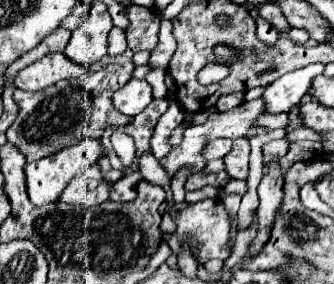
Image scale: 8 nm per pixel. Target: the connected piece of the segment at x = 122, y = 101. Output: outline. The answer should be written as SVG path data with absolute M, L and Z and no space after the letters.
M130 79L122 89L118 89L112 95L112 105L128 117L142 113L150 105L150 101L152 101L152 87L144 79Z

